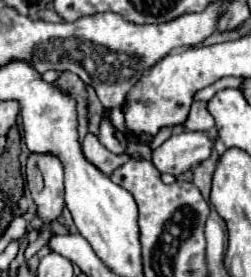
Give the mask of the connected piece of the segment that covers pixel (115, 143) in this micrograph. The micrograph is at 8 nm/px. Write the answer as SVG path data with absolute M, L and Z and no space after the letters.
M103 117L101 121L101 129L99 129L99 141L115 155L123 155L125 153L125 147L119 143L119 137L117 137L117 129Z

